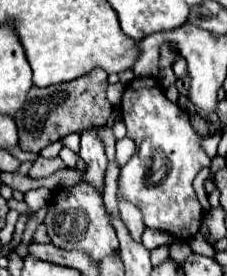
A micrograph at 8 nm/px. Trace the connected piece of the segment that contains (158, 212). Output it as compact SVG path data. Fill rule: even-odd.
M133 79L121 101L121 115L127 125L127 137L135 141L135 155L123 165L119 175L121 199L139 207L143 223L159 229L179 241L189 241L201 227L203 209L193 191L195 175L211 165L201 145L201 135L191 127L189 115L171 103L157 79Z

